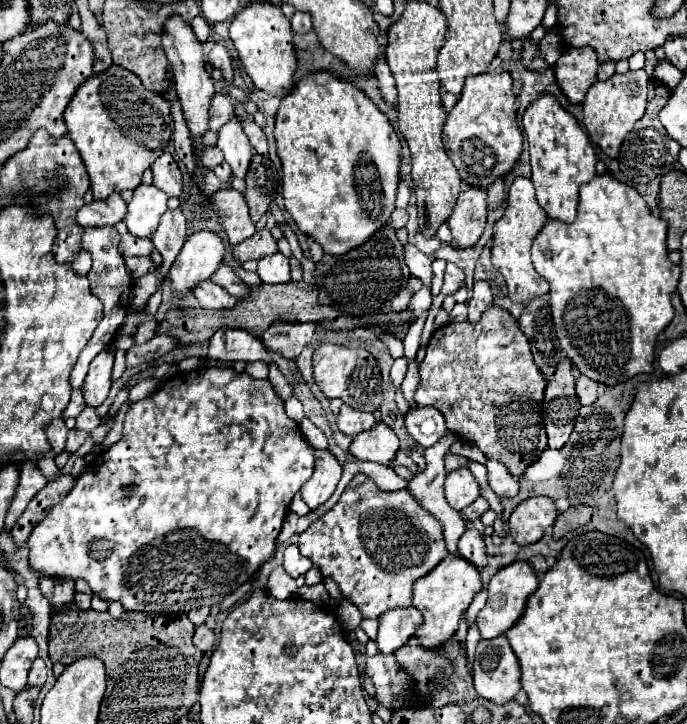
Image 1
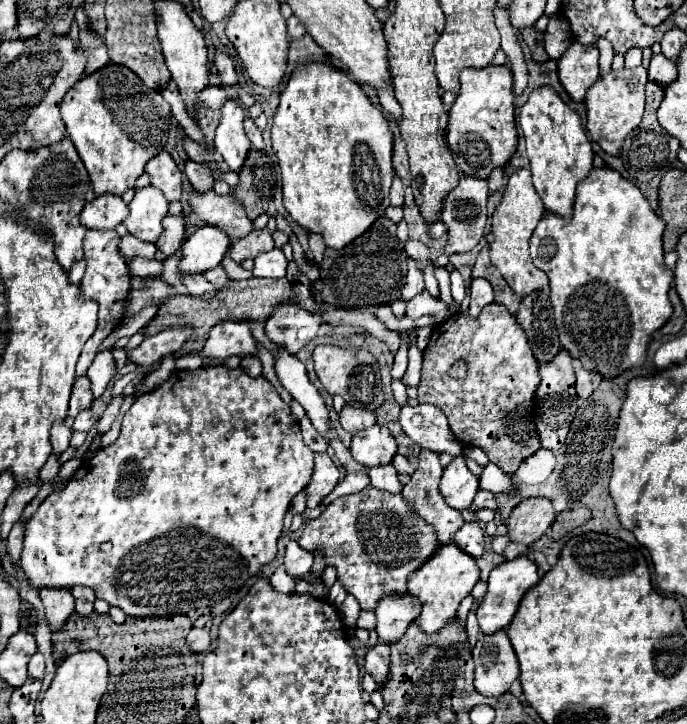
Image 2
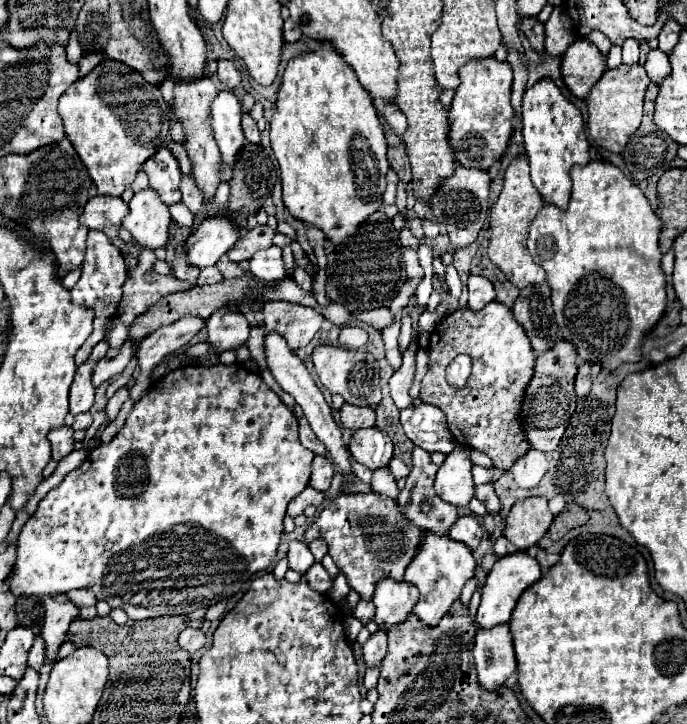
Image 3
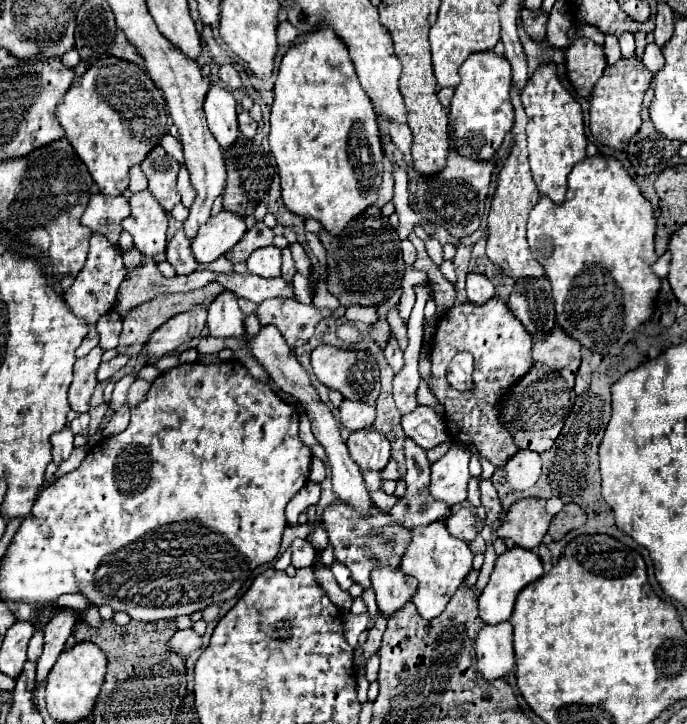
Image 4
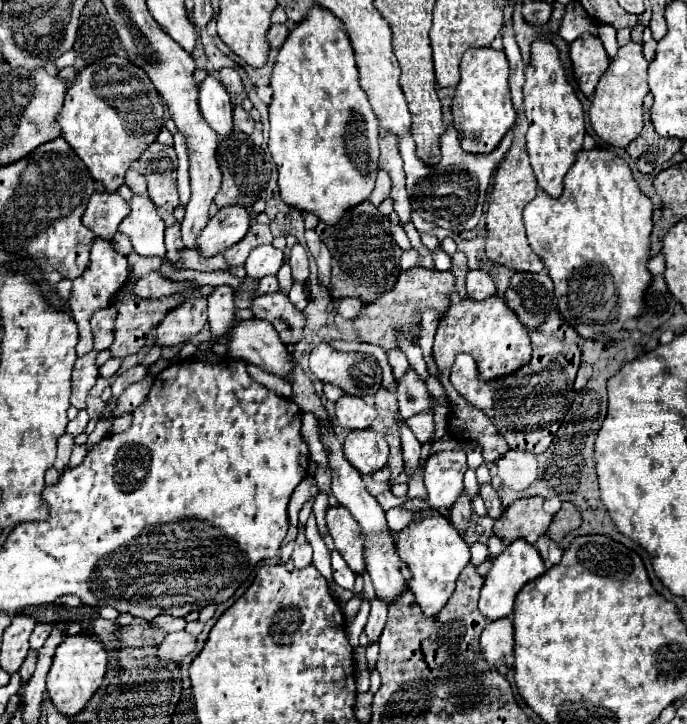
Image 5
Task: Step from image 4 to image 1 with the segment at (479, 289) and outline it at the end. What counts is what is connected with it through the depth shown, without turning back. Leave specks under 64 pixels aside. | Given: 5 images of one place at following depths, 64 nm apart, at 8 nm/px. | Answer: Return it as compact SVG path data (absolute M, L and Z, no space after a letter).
M478 280L474 282L474 288L472 288L472 298L468 302L468 320L472 322L478 322L482 312L492 304L492 290L490 290L490 284L484 282L484 280Z

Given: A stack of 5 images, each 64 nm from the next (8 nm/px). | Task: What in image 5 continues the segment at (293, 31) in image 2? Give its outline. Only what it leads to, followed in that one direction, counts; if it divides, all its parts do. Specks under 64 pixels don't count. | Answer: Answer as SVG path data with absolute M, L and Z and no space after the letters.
M272 24L266 34L266 40L270 48L280 48L286 36L288 36L288 24Z

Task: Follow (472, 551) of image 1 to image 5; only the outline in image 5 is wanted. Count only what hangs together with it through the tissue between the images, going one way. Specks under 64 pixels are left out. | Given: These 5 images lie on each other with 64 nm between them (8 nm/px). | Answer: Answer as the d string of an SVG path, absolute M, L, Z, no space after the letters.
M464 490L464 492L458 496L458 500L456 500L456 504L452 506L452 510L450 510L450 520L452 520L452 524L456 526L458 532L464 532L464 528L466 528L468 522L470 522L470 514L472 514L470 496L468 496L468 492Z

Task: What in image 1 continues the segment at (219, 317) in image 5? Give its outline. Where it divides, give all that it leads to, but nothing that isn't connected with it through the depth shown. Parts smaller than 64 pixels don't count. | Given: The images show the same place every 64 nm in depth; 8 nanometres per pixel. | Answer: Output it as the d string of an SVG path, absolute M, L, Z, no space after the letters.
M220 328L210 338L208 358L210 360L226 360L226 362L264 360L266 364L272 361L266 348L262 346L262 342L256 336L252 336L250 332L238 330L238 328Z

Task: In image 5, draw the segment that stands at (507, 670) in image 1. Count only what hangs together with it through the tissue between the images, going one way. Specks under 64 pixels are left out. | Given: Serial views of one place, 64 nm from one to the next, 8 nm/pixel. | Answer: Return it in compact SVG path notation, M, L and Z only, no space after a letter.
M508 618L492 620L486 624L480 636L480 650L490 666L498 666L500 658L512 652L514 646L514 626Z

